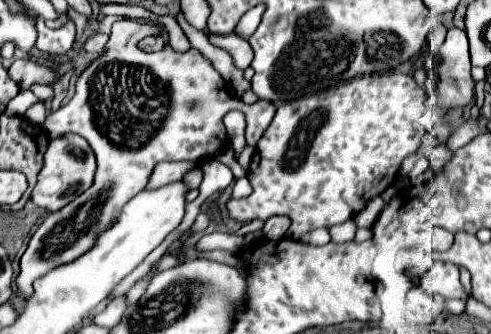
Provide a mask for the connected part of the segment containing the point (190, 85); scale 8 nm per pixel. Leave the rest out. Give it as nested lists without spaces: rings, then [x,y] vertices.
[[[121,19],[113,25],[111,37],[105,45],[105,49],[97,55],[95,61],[89,63],[89,67],[79,75],[77,79],[77,93],[75,97],[61,109],[47,115],[43,129],[49,133],[51,139],[77,133],[89,141],[89,145],[95,151],[97,157],[97,173],[95,183],[79,195],[75,201],[65,205],[63,209],[49,213],[43,223],[33,233],[27,251],[21,257],[21,273],[17,277],[17,285],[23,297],[29,297],[33,291],[33,281],[43,277],[53,267],[59,267],[63,263],[73,261],[81,253],[93,247],[95,237],[101,231],[105,231],[115,217],[119,215],[121,207],[139,191],[143,191],[153,167],[159,161],[199,161],[212,158],[219,154],[221,147],[225,145],[227,131],[223,125],[223,115],[237,109],[243,111],[247,117],[247,147],[255,147],[269,123],[275,117],[276,106],[270,101],[259,99],[253,104],[241,101],[239,97],[229,93],[229,87],[225,87],[223,77],[215,71],[211,61],[207,61],[197,49],[189,49],[187,53],[177,53],[171,47],[165,47],[161,53],[143,53],[137,45],[141,37],[147,37],[151,33],[157,33],[155,27],[141,21]]]

